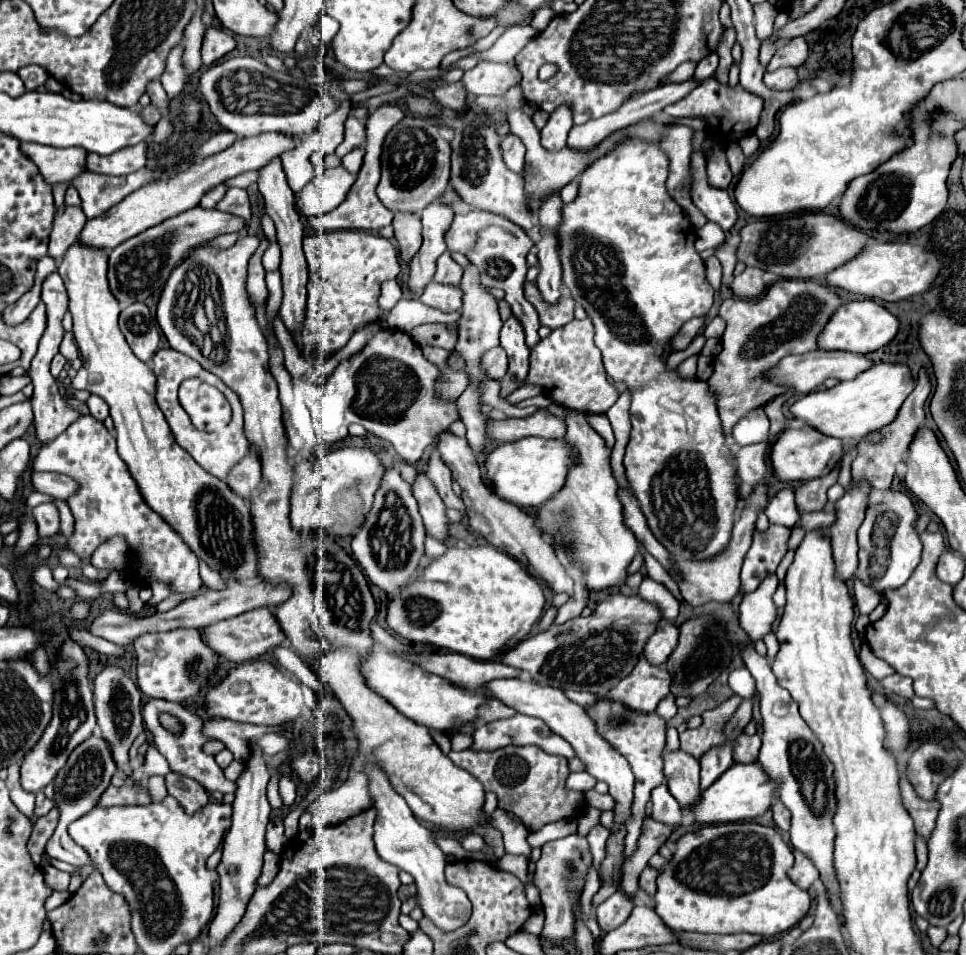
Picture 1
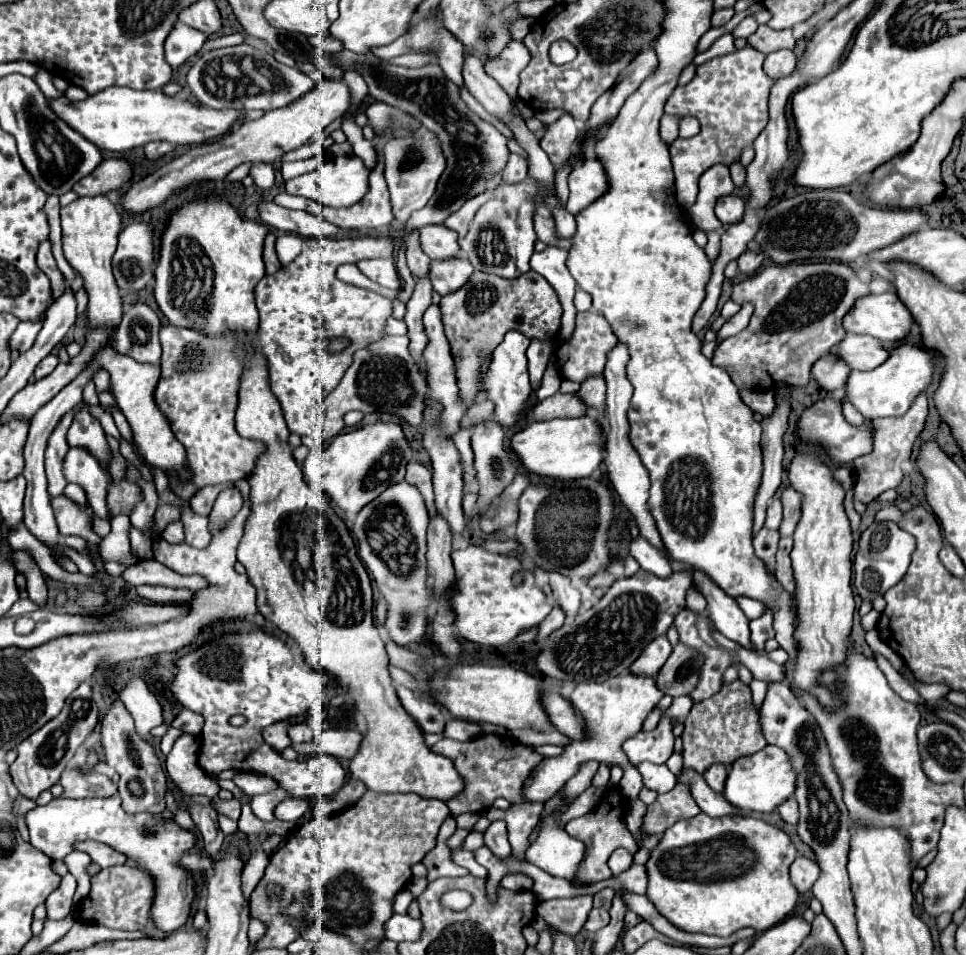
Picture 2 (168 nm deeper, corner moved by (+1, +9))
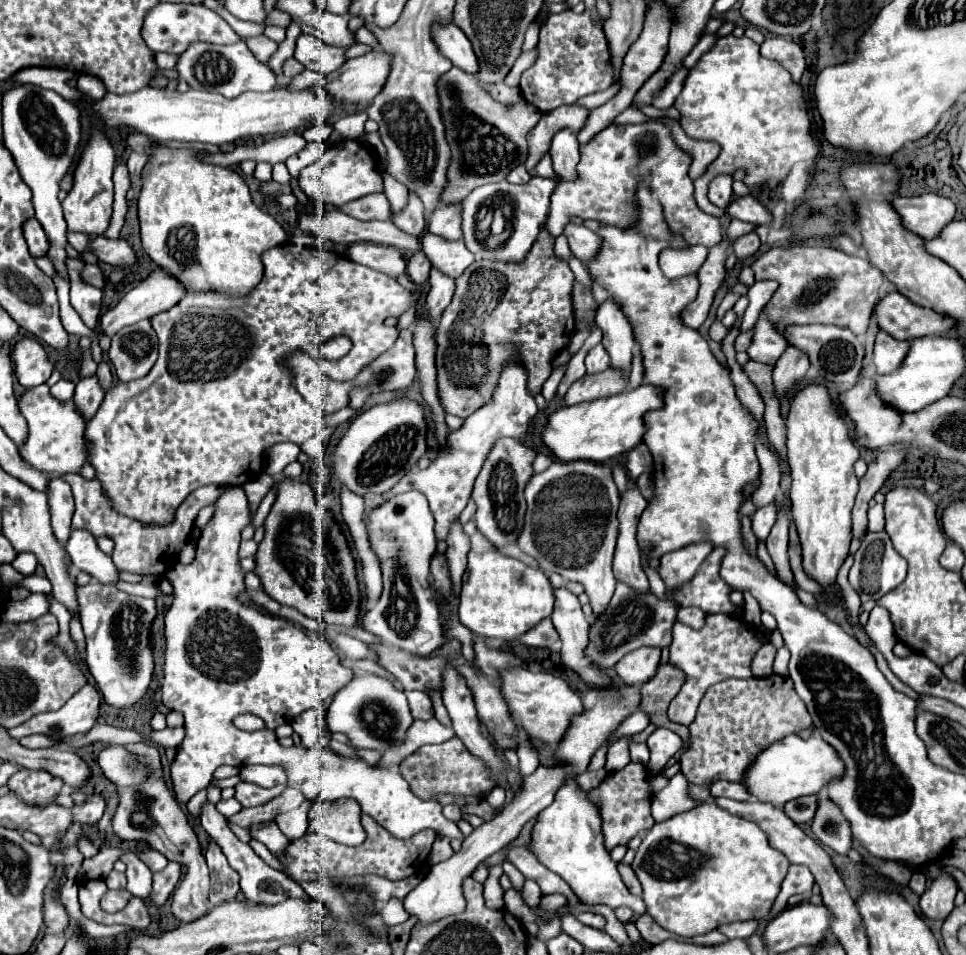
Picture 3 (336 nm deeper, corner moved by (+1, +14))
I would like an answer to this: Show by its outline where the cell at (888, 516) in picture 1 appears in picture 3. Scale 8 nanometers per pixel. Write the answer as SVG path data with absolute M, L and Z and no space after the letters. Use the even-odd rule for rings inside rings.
M885 530L881 532L867 532L861 540L859 550L855 552L855 562L849 570L849 582L857 590L863 602L879 600L885 592L897 588L907 574L907 560L893 548L891 538Z

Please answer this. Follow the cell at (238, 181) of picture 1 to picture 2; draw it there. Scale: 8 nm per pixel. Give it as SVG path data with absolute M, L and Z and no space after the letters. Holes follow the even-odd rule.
M255 163L249 173L259 189L271 189L275 183L275 171L269 163Z

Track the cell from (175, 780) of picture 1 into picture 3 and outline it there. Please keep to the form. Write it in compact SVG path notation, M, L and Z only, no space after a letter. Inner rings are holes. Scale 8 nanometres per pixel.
M213 840L207 844L205 858L207 858L207 866L211 870L209 900L213 904L221 904L221 902L227 902L229 898L235 898L235 894L239 892L239 876L233 868L229 868L225 854Z

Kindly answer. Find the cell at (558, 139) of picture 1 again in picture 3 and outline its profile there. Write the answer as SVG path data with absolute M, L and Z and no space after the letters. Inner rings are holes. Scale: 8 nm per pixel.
M569 128L553 136L549 154L553 158L555 174L559 174L563 180L573 180L577 176L575 166L579 162L579 144L575 134Z

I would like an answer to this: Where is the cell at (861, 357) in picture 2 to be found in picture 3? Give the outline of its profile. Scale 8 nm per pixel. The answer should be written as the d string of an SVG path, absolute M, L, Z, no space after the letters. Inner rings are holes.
M881 330L875 338L875 348L873 348L873 364L877 372L885 374L885 372L897 370L907 350L909 350L909 342L895 340L887 332Z

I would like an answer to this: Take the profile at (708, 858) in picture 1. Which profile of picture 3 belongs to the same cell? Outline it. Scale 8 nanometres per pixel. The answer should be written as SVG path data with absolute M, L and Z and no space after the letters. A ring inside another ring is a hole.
M705 802L647 830L631 866L643 886L647 914L651 914L665 930L691 938L707 934L721 924L737 920L763 920L773 908L781 882L787 874L789 860L783 852L777 852L769 844L765 832L757 824Z

